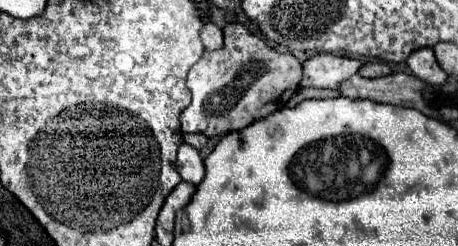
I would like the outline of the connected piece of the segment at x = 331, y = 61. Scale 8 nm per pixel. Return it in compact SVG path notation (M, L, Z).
M317 53L303 63L303 81L301 87L327 87L337 89L341 81L355 75L361 67L359 59Z

